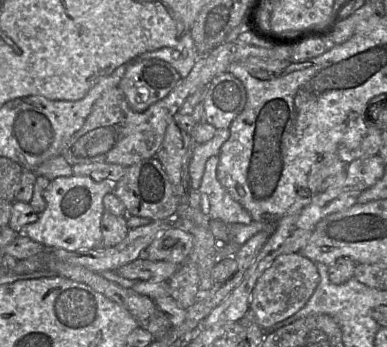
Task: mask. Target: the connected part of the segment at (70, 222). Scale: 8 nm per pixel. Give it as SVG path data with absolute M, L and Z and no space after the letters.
M90 175L56 177L46 192L47 206L37 221L26 225L23 232L45 248L61 248L67 251L92 249L102 245L101 220L103 198L113 192L115 183L109 180L96 182Z

